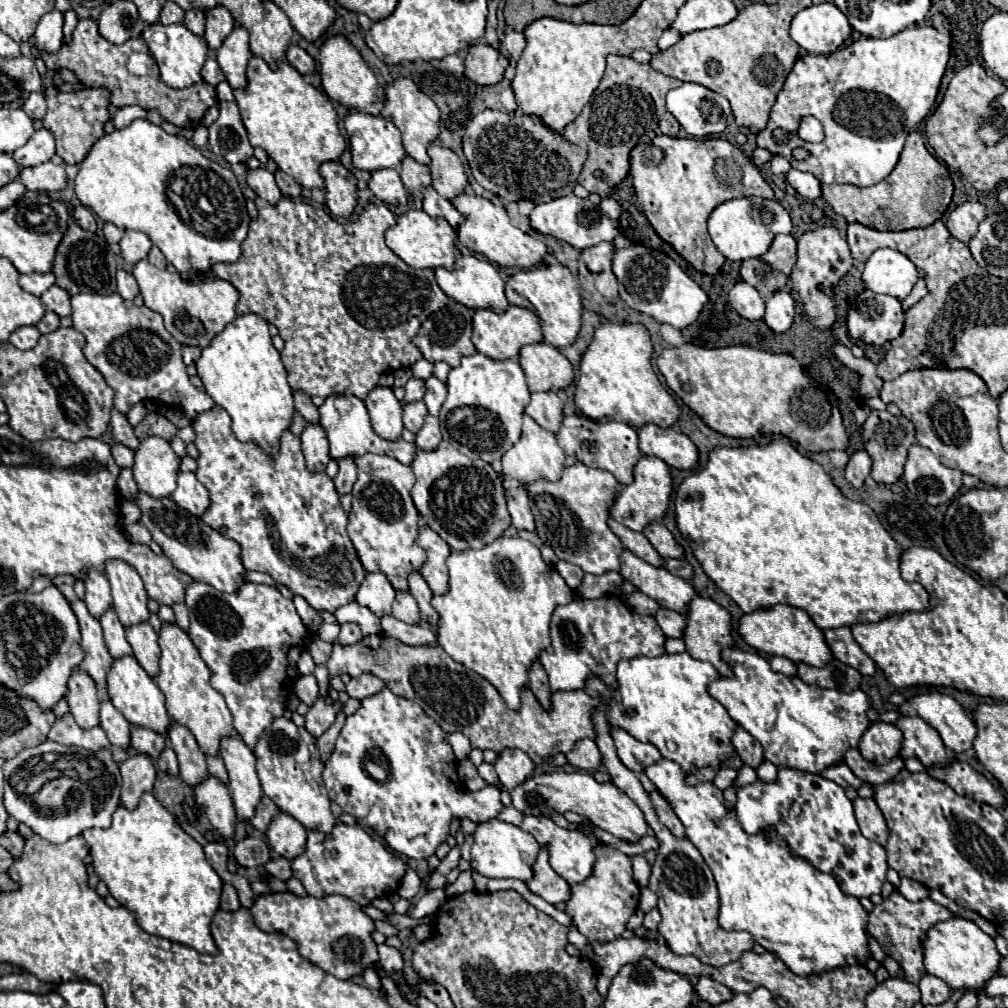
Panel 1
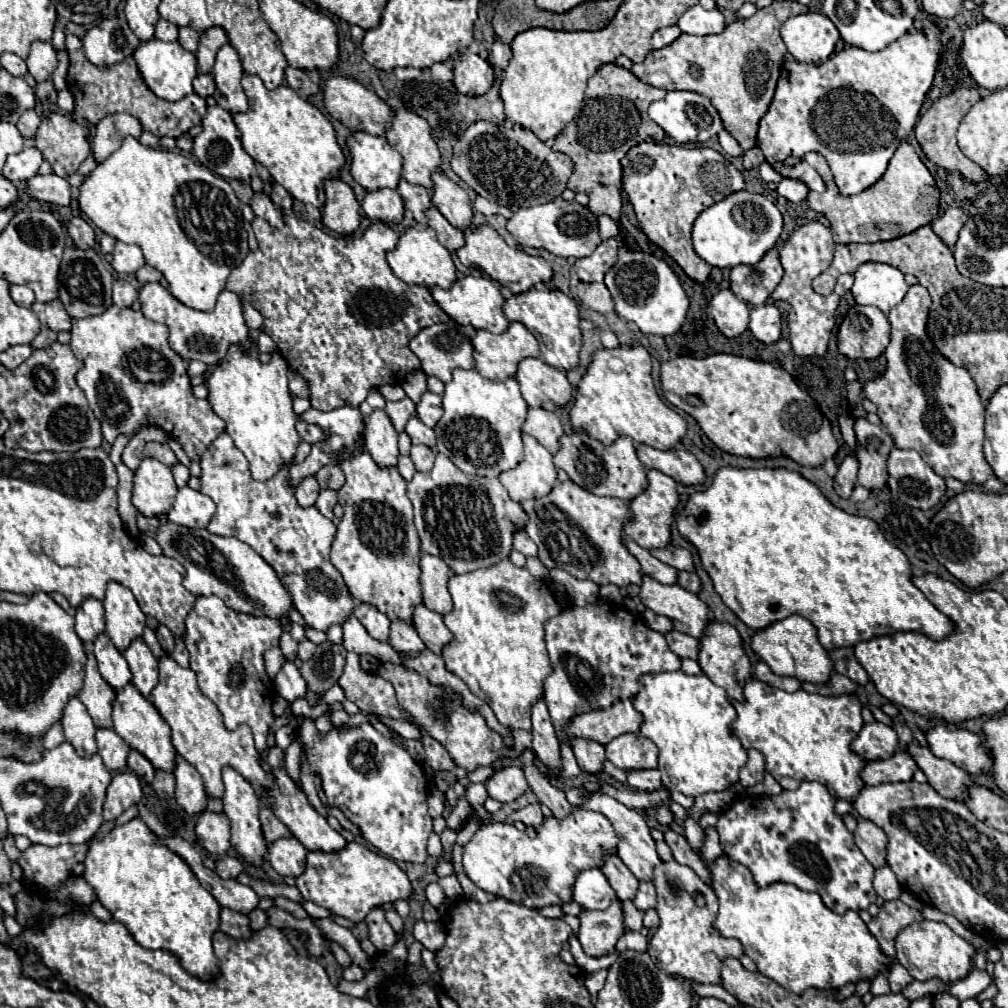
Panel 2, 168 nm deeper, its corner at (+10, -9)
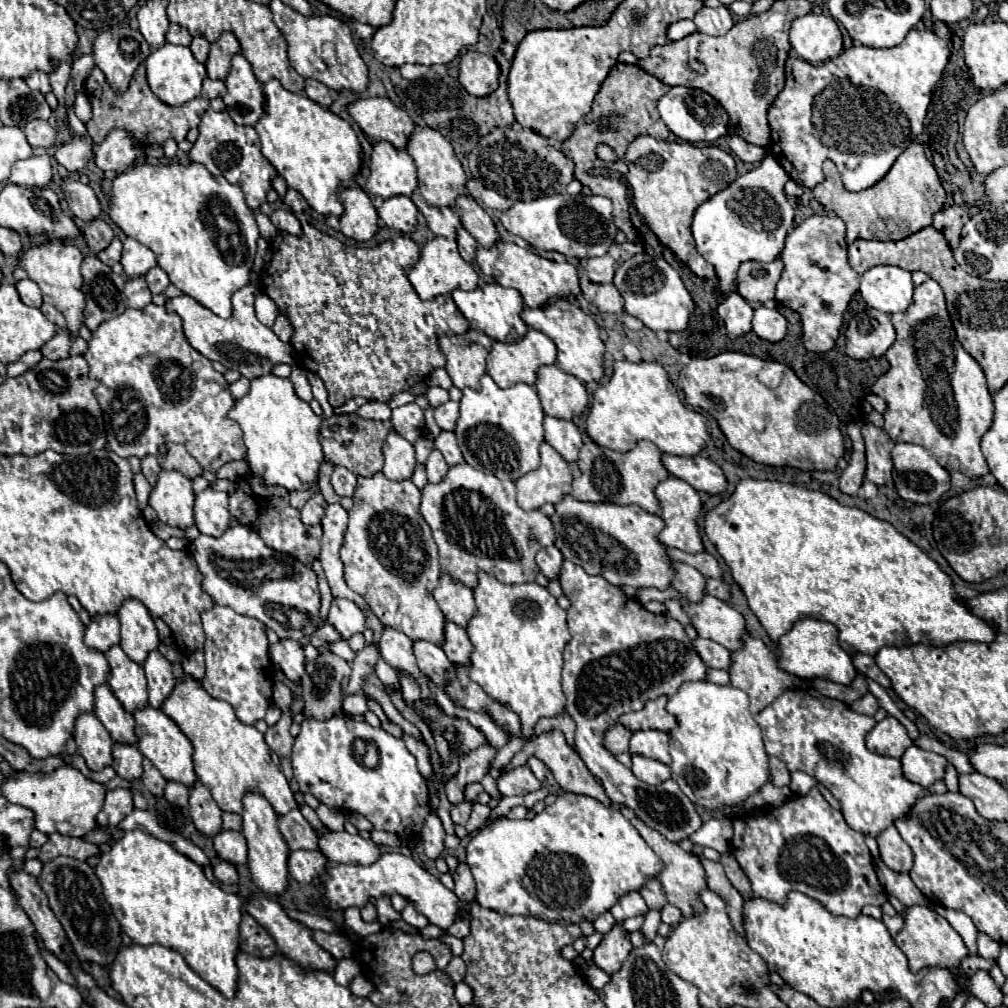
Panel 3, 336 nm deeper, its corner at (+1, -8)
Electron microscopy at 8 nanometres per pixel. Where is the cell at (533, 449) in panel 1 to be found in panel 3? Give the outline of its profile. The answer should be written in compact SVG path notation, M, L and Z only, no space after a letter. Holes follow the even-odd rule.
M546 442L540 444L540 456L540 466L516 480L518 504L524 510L540 508L546 502L556 504L564 494L572 490L572 474L568 462Z

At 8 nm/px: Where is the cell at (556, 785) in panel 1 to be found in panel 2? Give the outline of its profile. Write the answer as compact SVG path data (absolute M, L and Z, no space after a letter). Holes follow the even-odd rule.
M601 793L589 795L589 799L587 799L587 803L583 803L583 807L585 807L585 809L591 809L591 811L603 813L603 815L615 825L615 831L617 831L619 837L621 837L619 847L617 847L621 861L633 871L633 875L635 875L637 879L641 879L641 881L653 881L653 869L661 863L661 859L659 859L659 855L657 855L655 839L651 837L651 829L649 829L647 821L643 819L643 815L637 813L635 809L625 807L623 803L615 801L613 797L601 795Z

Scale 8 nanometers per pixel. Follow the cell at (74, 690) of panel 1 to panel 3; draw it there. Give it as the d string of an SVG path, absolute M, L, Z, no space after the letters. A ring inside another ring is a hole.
M88 712L76 718L74 740L90 770L96 772L112 764L112 738L96 714Z

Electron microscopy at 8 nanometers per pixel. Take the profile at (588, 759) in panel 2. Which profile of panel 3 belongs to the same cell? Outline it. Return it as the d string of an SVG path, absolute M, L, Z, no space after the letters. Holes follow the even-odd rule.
M614 726L608 732L604 732L604 746L612 752L612 754L620 754L620 752L628 752L628 740L630 740L632 732L624 726Z

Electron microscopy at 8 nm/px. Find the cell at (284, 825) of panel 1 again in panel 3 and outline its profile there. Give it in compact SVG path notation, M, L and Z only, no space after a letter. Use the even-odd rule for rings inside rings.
M294 850L288 856L288 872L298 882L312 882L326 868L326 856L320 850Z

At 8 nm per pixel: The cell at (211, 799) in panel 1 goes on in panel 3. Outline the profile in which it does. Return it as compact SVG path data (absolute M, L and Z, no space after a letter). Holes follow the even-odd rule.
M220 830L212 840L222 860L232 862L232 864L246 864L246 840L242 832Z

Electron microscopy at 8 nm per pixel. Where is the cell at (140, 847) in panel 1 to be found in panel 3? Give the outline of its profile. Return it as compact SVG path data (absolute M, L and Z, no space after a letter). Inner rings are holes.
M140 830L124 832L124 836L122 836L118 842L114 842L108 852L100 854L100 862L98 862L98 866L96 866L96 876L98 876L100 882L102 882L104 896L106 896L108 904L112 906L112 912L114 912L116 920L120 922L122 930L132 938L132 942L136 942L136 944L140 944L140 946L160 944L160 946L166 946L166 948L172 948L172 950L180 952L180 954L184 956L186 964L188 964L198 976L202 976L208 984L212 984L216 990L220 990L226 998L232 998L232 996L234 996L234 992L236 992L236 982L238 982L238 970L236 970L236 964L234 964L234 956L236 956L236 952L238 952L238 924L240 924L240 918L242 918L242 902L240 902L240 898L238 898L236 894L224 892L222 888L218 888L216 884L212 884L212 882L204 876L204 870L202 870L198 864L194 864L188 856L176 852L170 844L166 844L166 842L162 842L162 840L156 840L156 838L152 838L152 836L148 836L148 834L140 832Z

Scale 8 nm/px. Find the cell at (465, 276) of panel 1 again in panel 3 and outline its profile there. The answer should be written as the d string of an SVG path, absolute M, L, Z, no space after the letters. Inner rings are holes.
M484 284L478 286L470 292L466 290L454 290L452 292L452 300L456 302L458 310L464 314L464 318L476 326L478 330L482 330L486 336L490 336L492 340L500 340L500 342L514 342L516 338L524 336L528 326L522 322L520 312L522 312L522 296L518 294L518 290L514 288L504 288L500 284Z

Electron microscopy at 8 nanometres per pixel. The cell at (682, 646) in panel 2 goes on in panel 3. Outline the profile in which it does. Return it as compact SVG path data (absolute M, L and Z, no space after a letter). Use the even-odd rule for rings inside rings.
M696 638L692 642L692 646L696 648L698 656L702 658L702 662L708 668L722 668L722 670L728 668L728 664L730 664L730 652L724 646L716 644L712 640L704 640L704 638Z

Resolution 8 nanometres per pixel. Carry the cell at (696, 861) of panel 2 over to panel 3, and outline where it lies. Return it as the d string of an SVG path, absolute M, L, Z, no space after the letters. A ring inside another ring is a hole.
M698 854L700 864L706 872L706 884L710 890L714 890L728 906L728 916L732 920L732 926L736 928L736 932L744 934L742 930L742 896L740 892L730 884L730 880L724 874L724 868L720 862L712 862L708 858L704 858L702 854Z

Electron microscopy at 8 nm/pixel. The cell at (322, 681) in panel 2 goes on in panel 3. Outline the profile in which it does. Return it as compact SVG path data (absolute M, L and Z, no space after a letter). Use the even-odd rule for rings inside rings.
M320 654L314 662L306 664L306 674L312 678L314 686L306 686L304 698L304 714L312 716L316 720L328 720L342 708L342 698L344 698L344 686L350 678L350 664L332 654Z

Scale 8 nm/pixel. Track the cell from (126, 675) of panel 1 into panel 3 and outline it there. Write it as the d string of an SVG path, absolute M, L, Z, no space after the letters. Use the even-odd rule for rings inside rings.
M152 706L138 708L134 712L134 720L136 720L136 738L138 738L136 748L148 760L152 760L152 764L160 770L160 774L166 780L176 780L176 782L182 782L190 788L196 782L194 766L192 766L192 744L182 734L182 730L176 726L176 722L170 720L162 710L156 710Z

